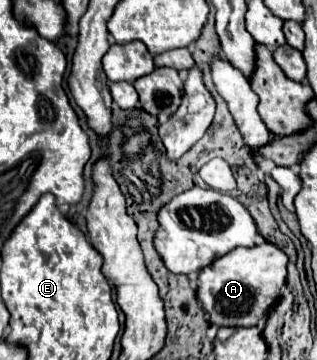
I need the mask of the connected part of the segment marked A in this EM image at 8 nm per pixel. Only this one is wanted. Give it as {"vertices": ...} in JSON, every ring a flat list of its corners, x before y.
{"vertices":[[263,241,253,247,237,247,223,257,217,257,209,267,199,271,197,299,205,313,211,315,211,323,225,327,253,327,267,315,277,301,287,277,287,259,273,243]]}

